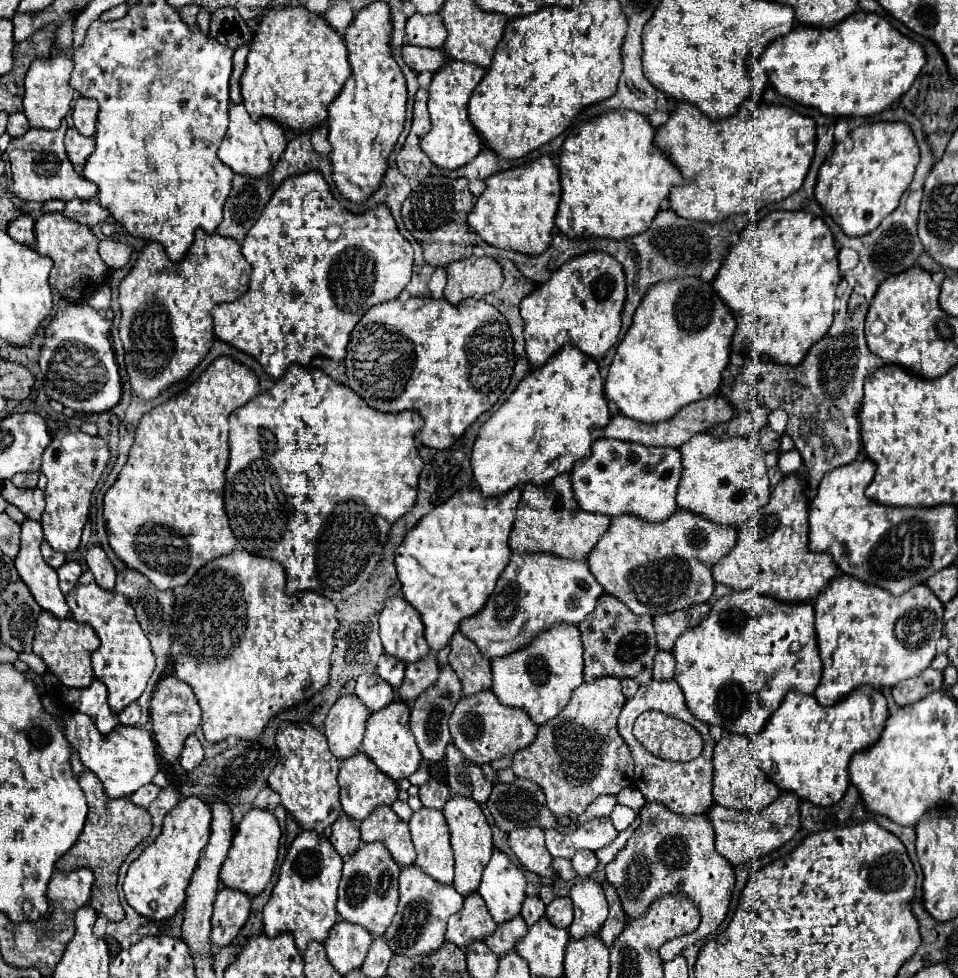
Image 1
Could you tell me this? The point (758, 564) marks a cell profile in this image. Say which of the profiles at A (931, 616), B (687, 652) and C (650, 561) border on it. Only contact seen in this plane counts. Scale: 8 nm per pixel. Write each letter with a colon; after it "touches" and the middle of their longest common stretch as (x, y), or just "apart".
A: touches (826, 586)
B: touches (771, 596)
C: touches (722, 558)

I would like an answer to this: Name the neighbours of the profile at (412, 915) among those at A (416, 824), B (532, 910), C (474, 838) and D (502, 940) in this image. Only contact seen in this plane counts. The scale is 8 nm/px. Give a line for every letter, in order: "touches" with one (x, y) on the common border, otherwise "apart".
A: touches (431, 876)
B: apart
C: touches (456, 890)
D: apart

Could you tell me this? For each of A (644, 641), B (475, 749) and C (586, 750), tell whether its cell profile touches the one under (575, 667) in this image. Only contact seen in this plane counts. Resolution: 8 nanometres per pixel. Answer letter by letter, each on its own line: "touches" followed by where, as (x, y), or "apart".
A: touches (582, 653)
B: touches (514, 707)
C: touches (563, 708)

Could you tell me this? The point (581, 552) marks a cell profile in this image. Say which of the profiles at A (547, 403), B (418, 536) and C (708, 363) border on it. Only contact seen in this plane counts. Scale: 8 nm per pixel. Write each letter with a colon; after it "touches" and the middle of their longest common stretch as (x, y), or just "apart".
A: touches (545, 484)
B: touches (513, 522)
C: apart

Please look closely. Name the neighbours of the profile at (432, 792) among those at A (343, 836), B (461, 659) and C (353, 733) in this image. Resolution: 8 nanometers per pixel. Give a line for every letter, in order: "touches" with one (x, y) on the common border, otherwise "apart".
A: apart
B: apart
C: apart

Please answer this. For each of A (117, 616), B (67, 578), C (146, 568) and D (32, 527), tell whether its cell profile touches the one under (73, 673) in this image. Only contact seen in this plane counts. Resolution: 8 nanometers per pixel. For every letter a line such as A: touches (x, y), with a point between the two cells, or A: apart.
A: touches (96, 634)
B: apart
C: apart
D: touches (54, 615)

